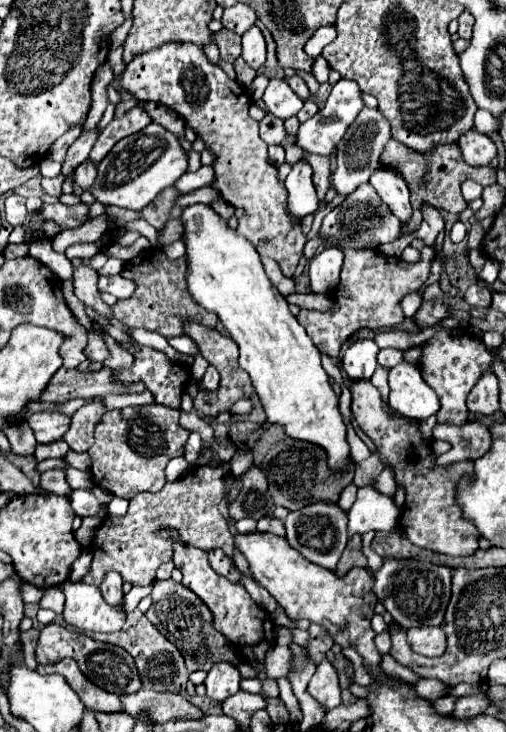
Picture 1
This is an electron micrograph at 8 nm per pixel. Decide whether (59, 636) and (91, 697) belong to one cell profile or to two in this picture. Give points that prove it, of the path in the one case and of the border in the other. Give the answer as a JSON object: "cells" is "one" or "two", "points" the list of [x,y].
{"cells":"two","points":[[43,665],[56,663],[64,658],[73,658],[78,663],[82,674],[90,682],[93,682],[97,687],[102,688],[106,692],[119,696]]}

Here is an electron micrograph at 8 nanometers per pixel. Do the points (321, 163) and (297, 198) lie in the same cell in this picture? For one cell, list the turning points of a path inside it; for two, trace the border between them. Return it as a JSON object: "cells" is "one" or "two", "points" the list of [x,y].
{"cells":"two","points":[[306,158],[309,165],[312,167],[313,185],[315,186],[318,198],[321,200]]}

